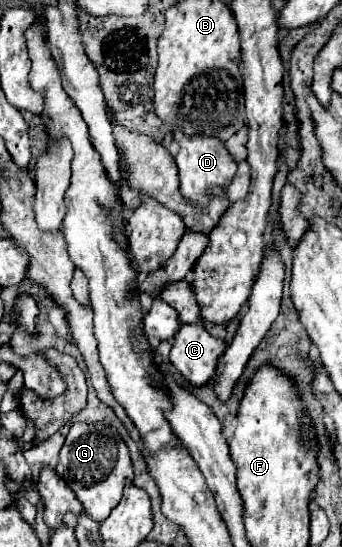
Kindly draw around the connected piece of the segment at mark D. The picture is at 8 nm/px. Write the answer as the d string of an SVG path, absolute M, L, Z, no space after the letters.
M174 130L174 142L180 146L176 154L176 164L180 172L180 190L182 194L186 194L190 202L206 204L210 200L206 190L214 186L222 186L224 190L228 188L228 180L232 180L232 176L236 174L236 162L232 160L226 146L218 142L218 138L210 138L204 134L186 136L182 130Z

